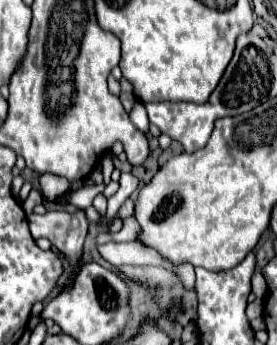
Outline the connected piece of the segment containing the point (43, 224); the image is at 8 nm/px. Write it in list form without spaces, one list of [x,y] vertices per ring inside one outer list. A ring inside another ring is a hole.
[[[46,211],[44,215],[28,215],[32,237],[46,237],[58,251],[76,261],[82,253],[82,243],[88,233],[88,219],[84,211]]]

